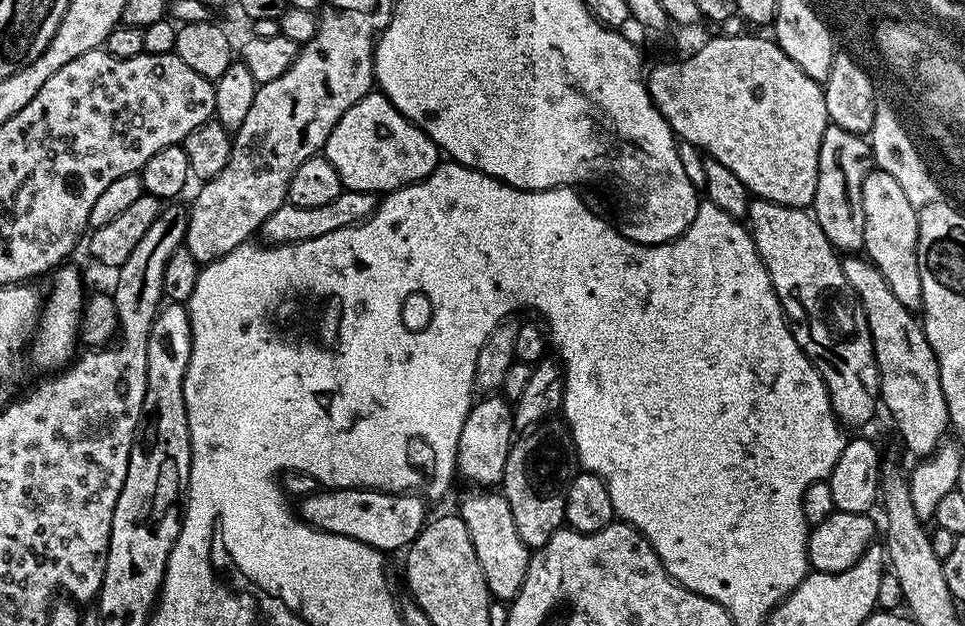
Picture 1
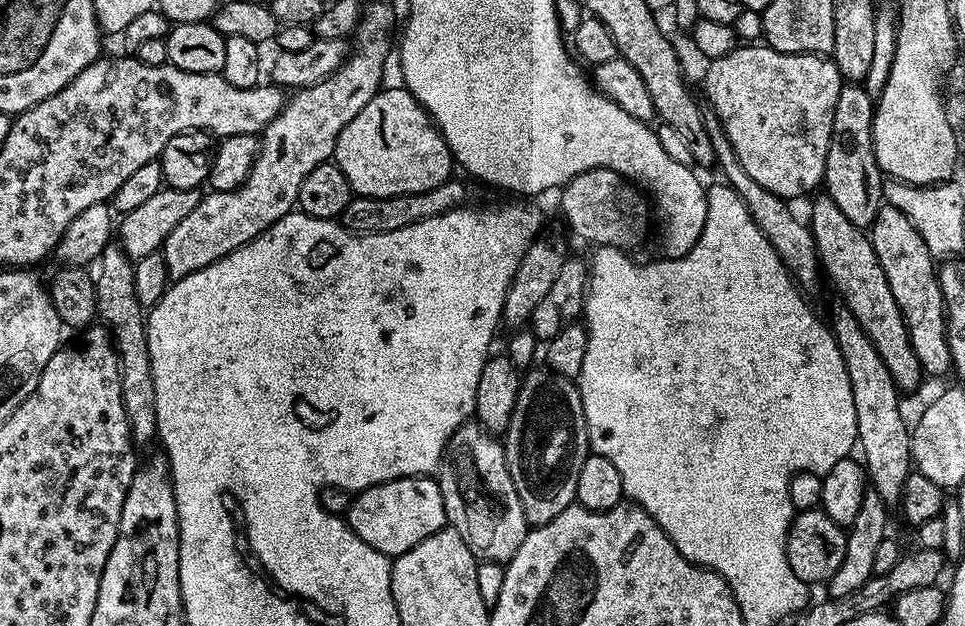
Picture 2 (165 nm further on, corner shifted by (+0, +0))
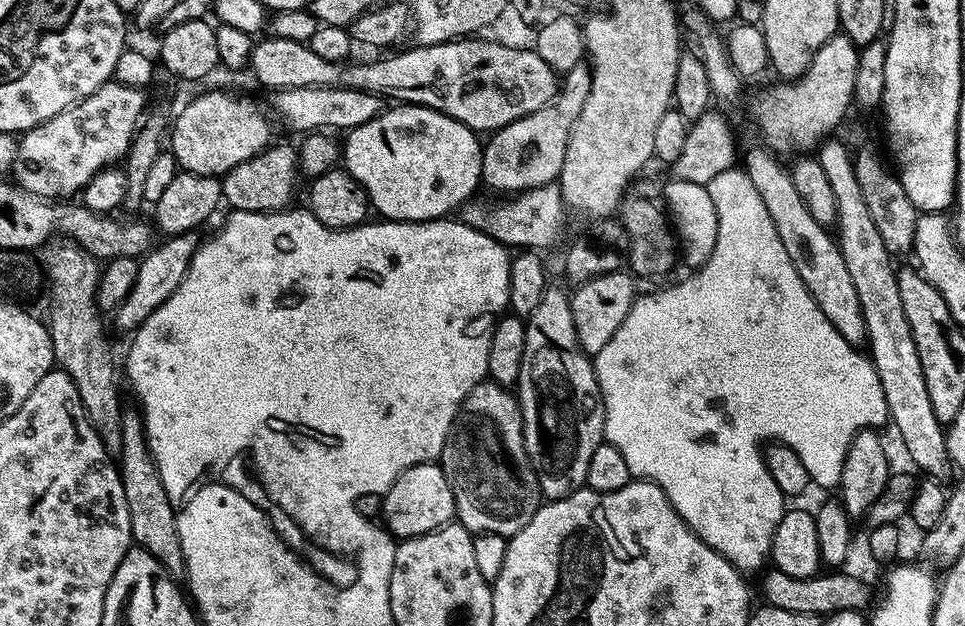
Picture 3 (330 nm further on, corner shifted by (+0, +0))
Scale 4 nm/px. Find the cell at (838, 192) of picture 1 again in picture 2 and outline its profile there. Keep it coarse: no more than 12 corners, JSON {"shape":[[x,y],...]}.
{"shape":[[848,82],[834,106],[822,188],[871,229],[884,199],[874,99]]}

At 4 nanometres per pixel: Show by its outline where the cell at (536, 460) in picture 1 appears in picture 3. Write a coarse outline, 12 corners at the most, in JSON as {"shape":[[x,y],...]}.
{"shape":[[567,291],[527,316],[514,392],[545,501],[605,443]]}

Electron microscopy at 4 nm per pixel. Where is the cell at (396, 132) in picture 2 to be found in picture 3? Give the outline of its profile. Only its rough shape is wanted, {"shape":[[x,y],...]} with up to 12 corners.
{"shape":[[421,104],[342,140],[384,220],[438,220],[481,187],[482,140]]}

